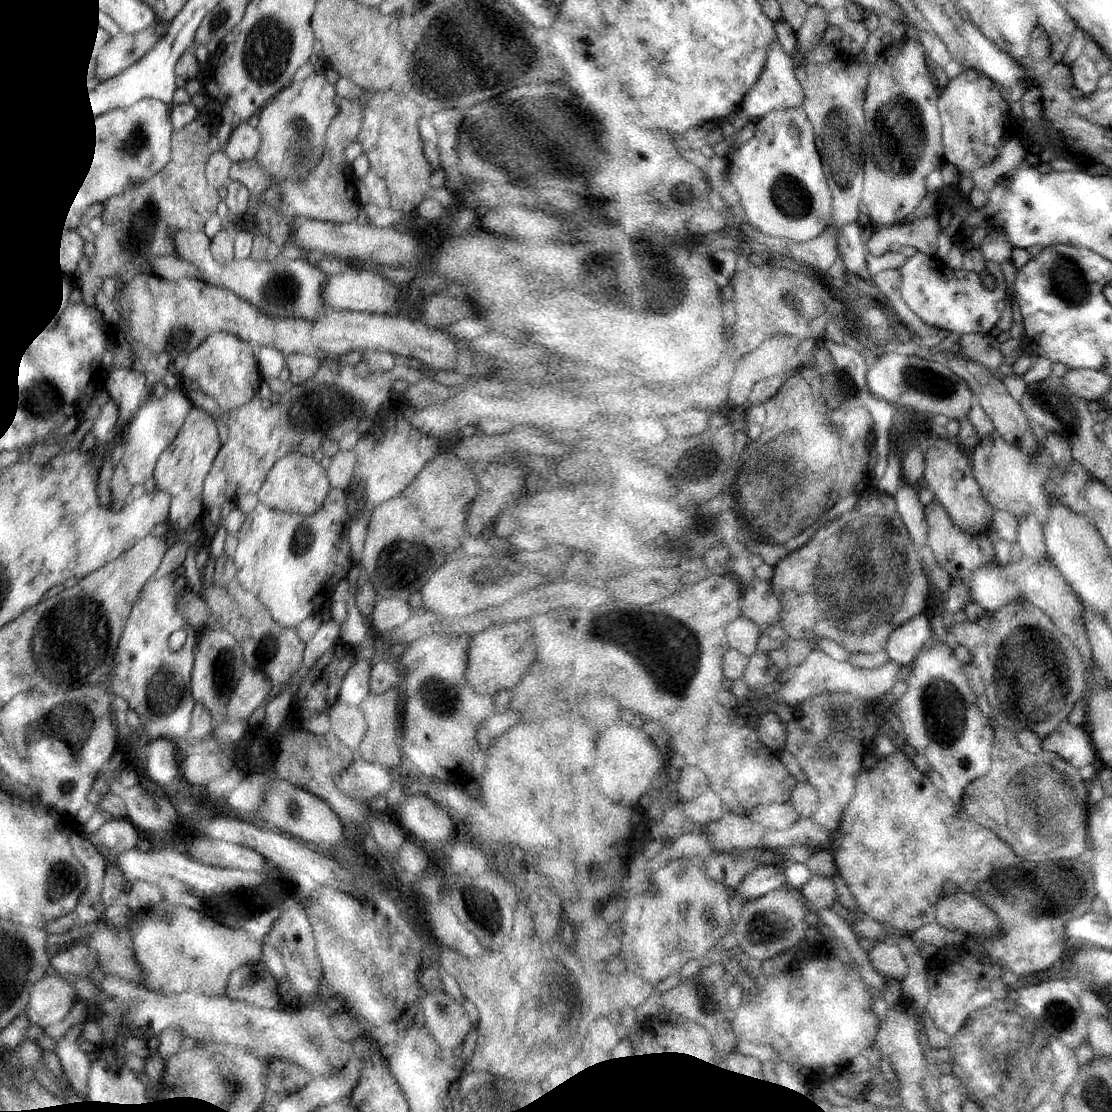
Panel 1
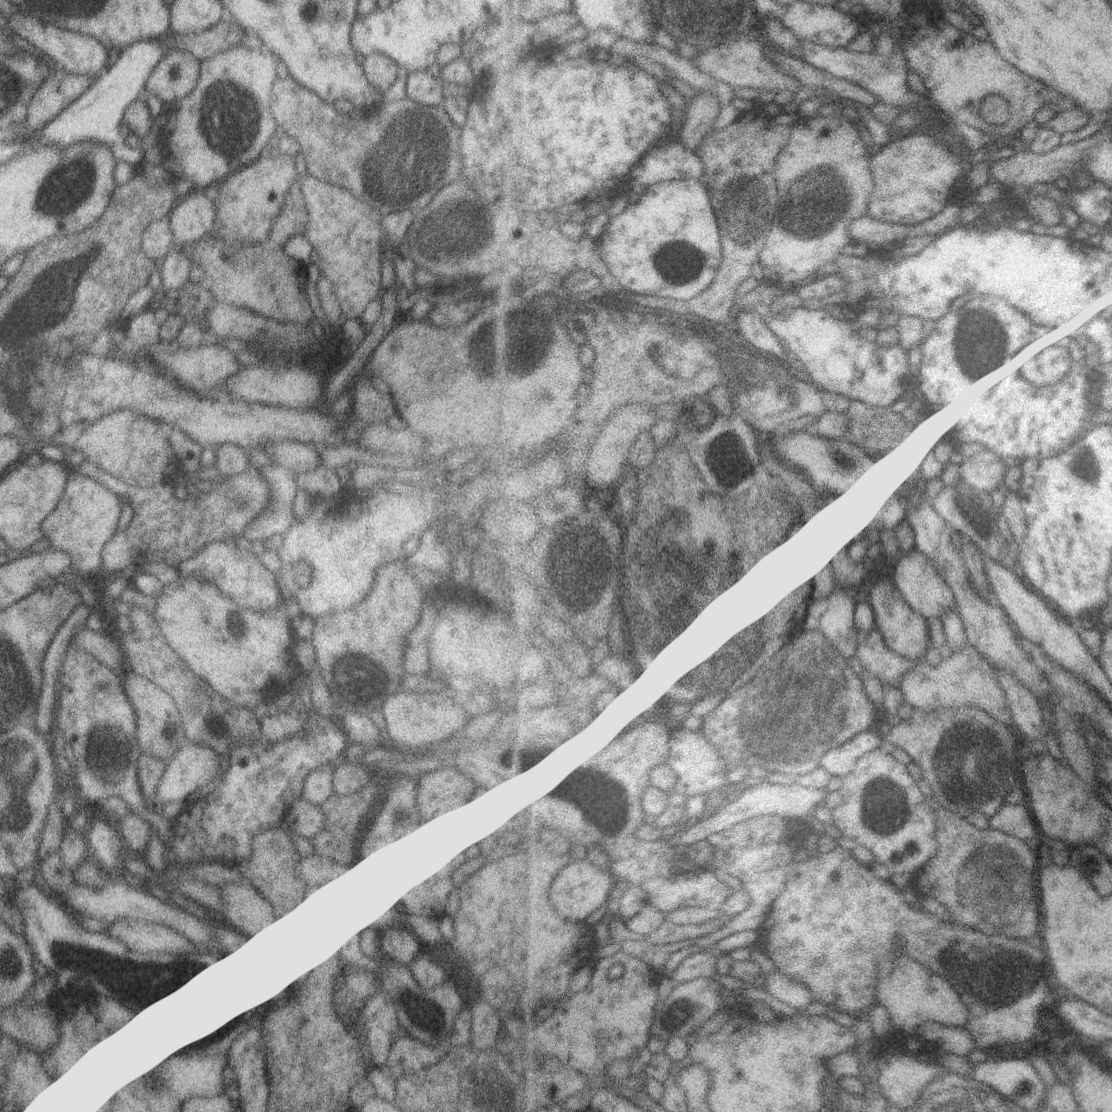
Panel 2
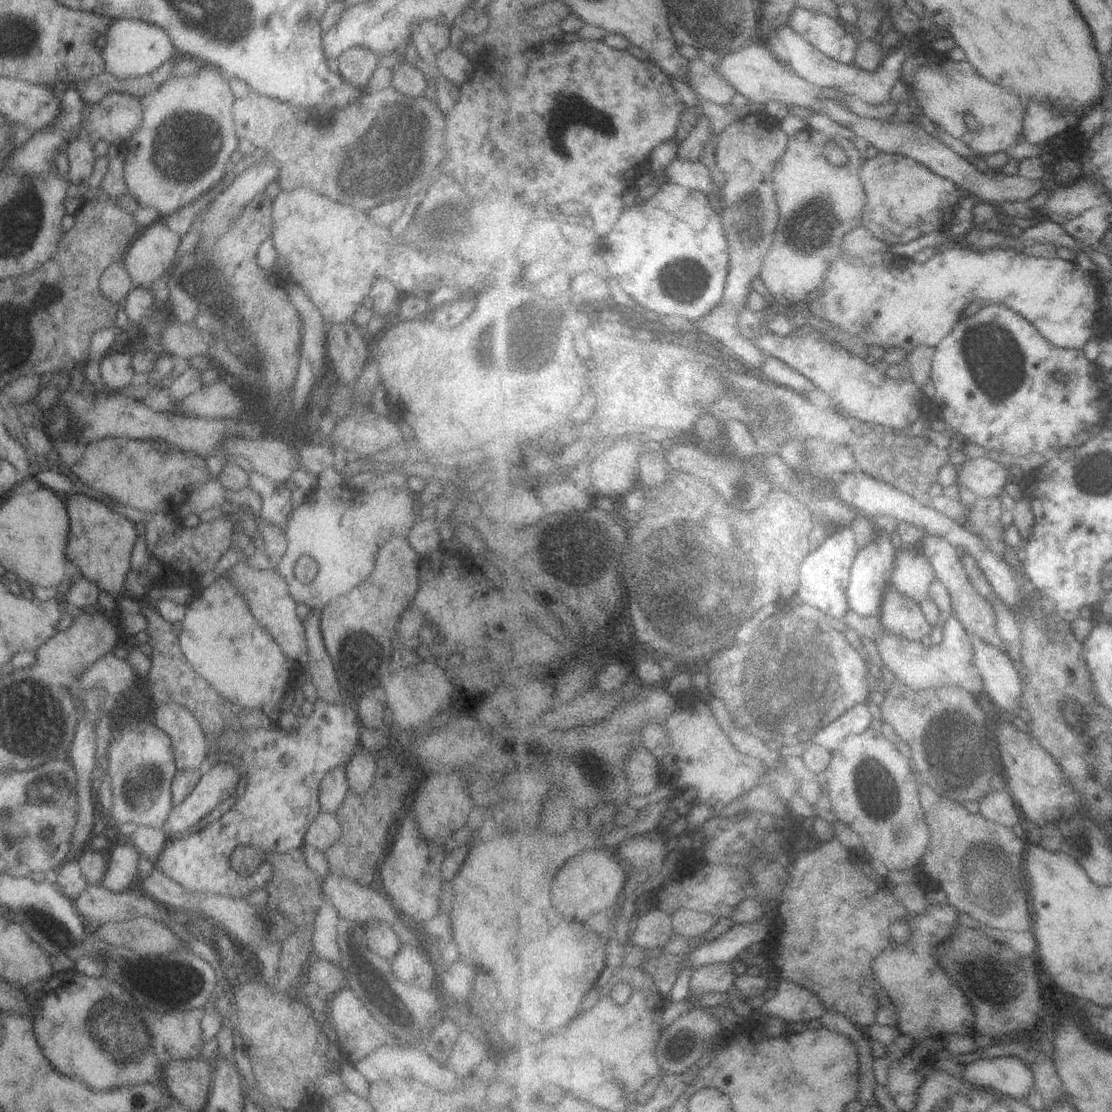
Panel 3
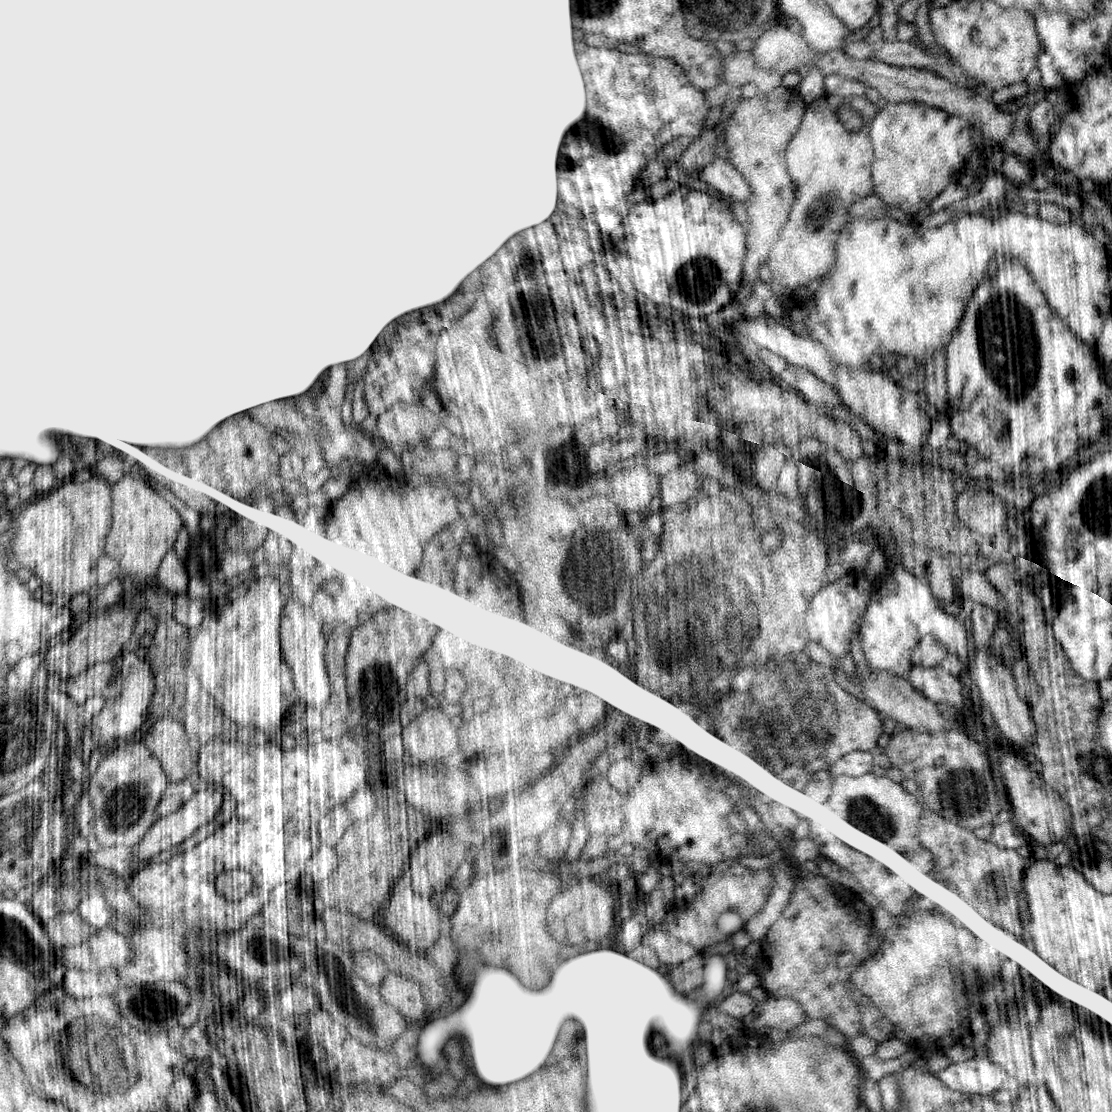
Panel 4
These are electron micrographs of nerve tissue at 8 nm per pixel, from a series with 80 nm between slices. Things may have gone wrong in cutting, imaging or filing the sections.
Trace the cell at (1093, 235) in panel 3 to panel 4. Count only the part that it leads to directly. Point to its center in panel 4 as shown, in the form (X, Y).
(1099, 137)

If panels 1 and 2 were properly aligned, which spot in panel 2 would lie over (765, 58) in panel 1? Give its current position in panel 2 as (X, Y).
(649, 131)

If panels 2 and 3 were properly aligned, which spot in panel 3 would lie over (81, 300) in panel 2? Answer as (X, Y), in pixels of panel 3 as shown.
(41, 338)

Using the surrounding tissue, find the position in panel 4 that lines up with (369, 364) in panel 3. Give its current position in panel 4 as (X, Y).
(410, 352)

